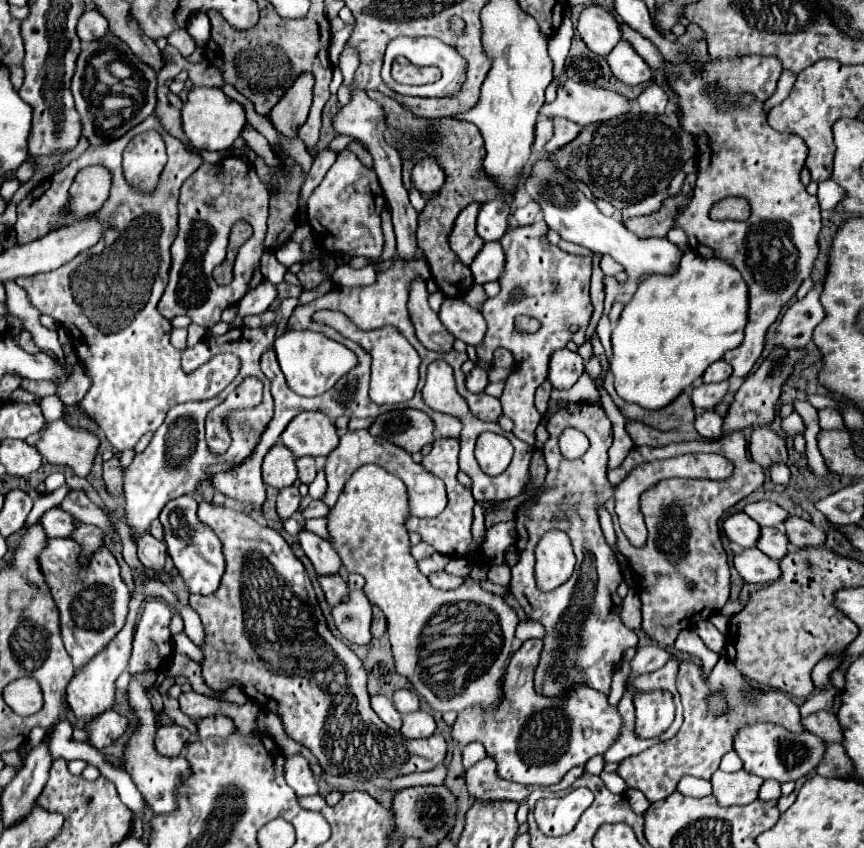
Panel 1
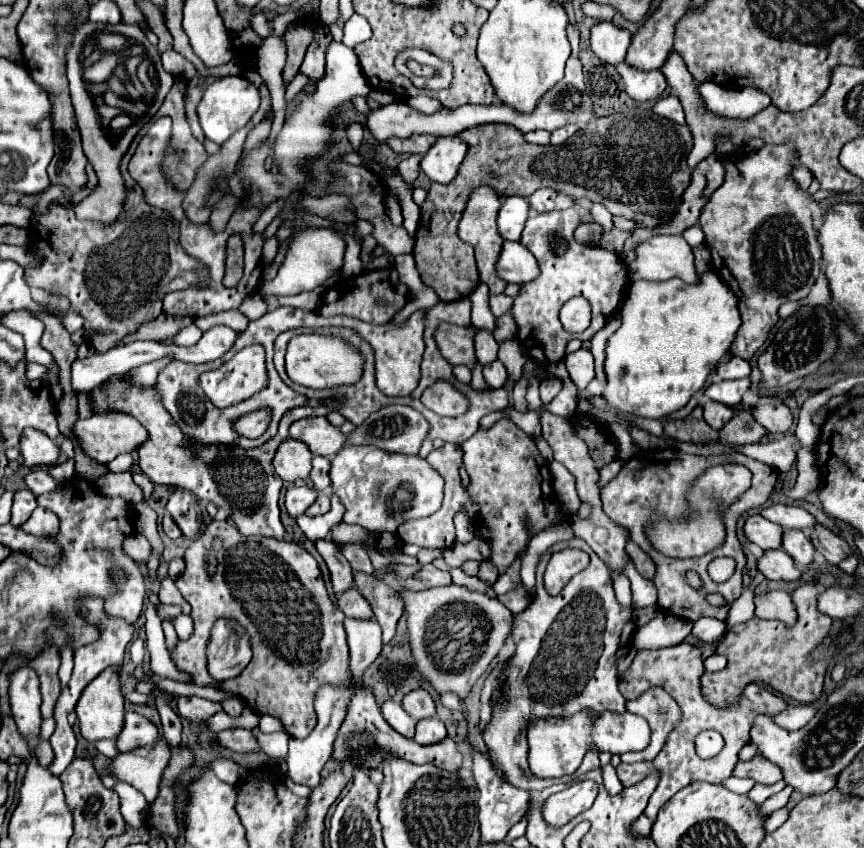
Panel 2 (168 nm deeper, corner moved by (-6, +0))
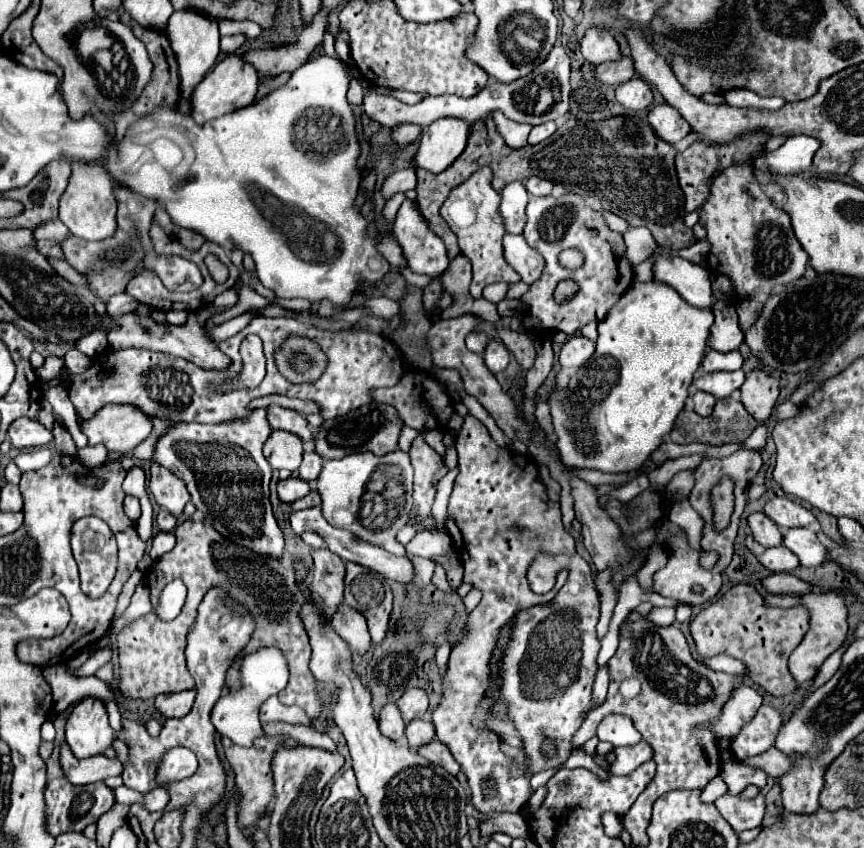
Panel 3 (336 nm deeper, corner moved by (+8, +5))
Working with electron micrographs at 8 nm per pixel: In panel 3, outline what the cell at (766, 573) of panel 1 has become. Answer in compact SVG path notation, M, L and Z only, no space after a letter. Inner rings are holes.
M786 546L778 548L766 548L766 552L758 558L762 566L766 566L770 572L792 572L800 566L800 560L796 554L792 554Z

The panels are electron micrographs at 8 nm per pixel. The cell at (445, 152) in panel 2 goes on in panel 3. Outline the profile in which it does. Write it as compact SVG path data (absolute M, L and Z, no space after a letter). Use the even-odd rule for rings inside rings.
M438 118L422 130L420 148L416 152L418 168L434 174L446 170L466 148L472 122L462 118Z

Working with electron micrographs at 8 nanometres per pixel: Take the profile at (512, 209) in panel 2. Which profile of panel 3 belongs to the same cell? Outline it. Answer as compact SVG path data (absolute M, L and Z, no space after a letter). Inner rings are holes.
M510 182L502 190L502 204L500 214L504 218L508 234L522 234L526 224L526 204L528 204L528 192L524 188L524 182Z

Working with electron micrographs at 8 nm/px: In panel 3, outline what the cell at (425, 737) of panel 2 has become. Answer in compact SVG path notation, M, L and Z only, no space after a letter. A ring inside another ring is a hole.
M424 718L424 720L410 722L408 728L406 728L406 738L408 738L408 744L412 748L420 748L420 746L436 740L436 732L434 732L432 720Z

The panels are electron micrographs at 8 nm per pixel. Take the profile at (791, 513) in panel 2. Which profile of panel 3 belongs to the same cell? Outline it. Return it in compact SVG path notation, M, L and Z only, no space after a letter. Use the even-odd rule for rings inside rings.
M788 498L770 500L764 506L764 512L766 512L768 518L772 518L778 524L778 528L782 532L786 532L790 528L796 528L796 526L808 526L808 524L812 524L816 520L814 514L808 508L796 504L792 500L788 500Z

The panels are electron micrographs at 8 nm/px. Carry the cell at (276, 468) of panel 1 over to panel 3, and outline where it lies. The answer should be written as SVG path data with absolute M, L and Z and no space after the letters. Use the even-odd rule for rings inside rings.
M272 432L264 444L264 456L272 468L294 472L302 462L302 440L292 432Z

